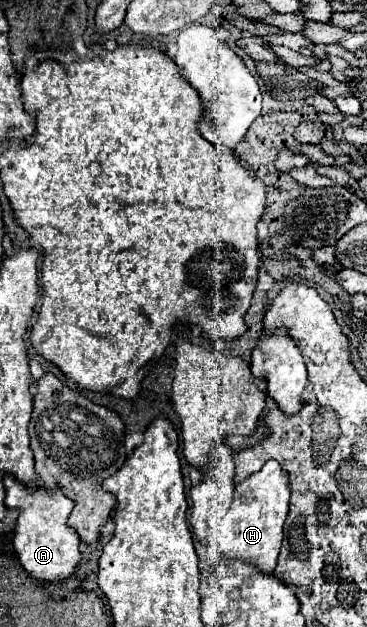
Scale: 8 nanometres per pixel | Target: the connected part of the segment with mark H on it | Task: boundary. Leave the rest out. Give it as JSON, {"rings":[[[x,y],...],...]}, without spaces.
{"rings":[[[268,460],[258,472],[254,472],[234,488],[234,500],[220,524],[220,550],[224,554],[232,554],[236,558],[252,562],[264,572],[272,572],[276,568],[276,558],[284,536],[282,526],[288,514],[288,500],[290,474],[282,470],[282,466],[276,460]]]}

